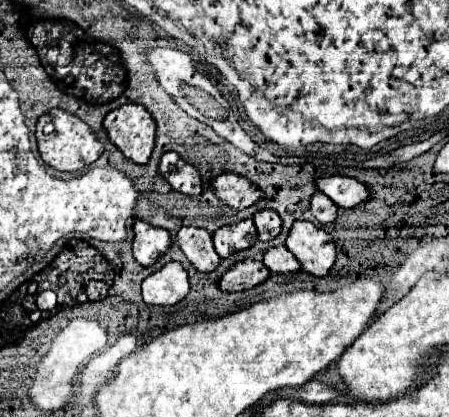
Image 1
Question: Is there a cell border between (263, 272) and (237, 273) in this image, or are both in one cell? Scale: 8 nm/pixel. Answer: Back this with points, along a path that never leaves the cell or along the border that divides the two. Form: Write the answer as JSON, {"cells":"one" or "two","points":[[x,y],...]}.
{"cells":"one","points":[[259,276],[239,275]]}

